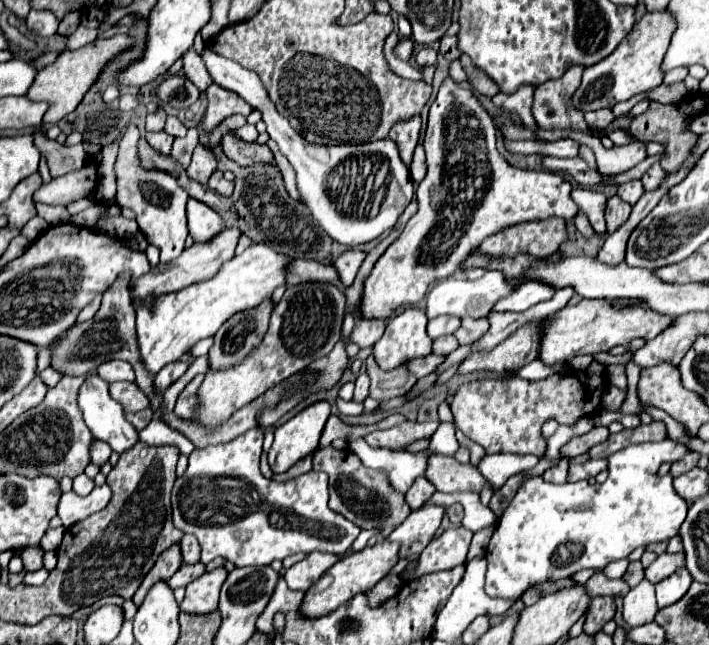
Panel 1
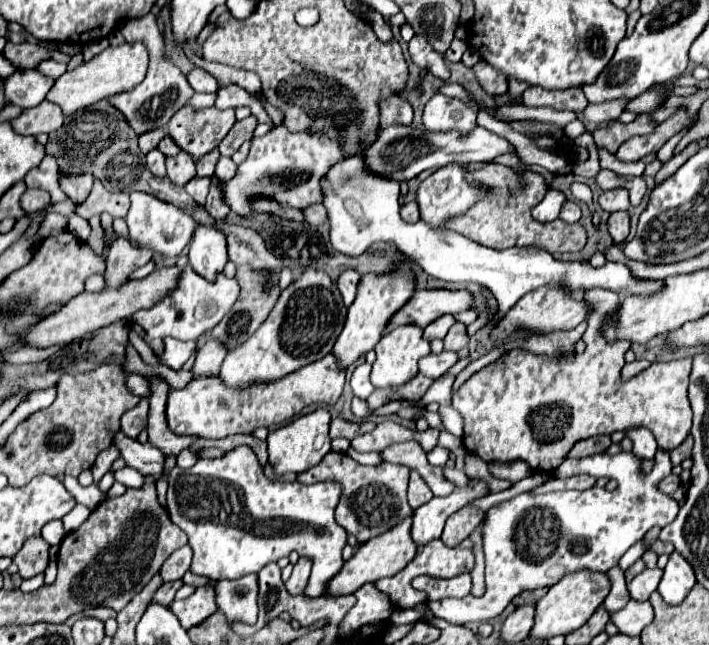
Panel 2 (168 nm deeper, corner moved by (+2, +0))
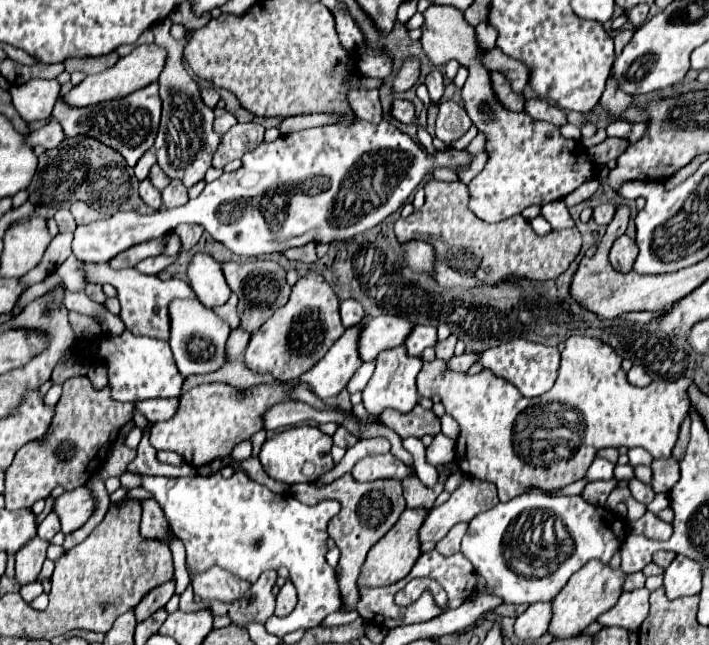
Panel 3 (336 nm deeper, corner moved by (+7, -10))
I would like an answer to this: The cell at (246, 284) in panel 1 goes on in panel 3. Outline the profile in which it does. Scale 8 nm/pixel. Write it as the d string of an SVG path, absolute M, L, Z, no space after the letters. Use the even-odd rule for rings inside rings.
M109 263L85 265L83 267L87 283L109 283L117 289L117 299L121 303L121 321L133 335L147 335L155 339L169 339L169 311L167 305L175 297L195 297L193 289L181 279L161 281L155 275L143 275L135 269L111 269Z

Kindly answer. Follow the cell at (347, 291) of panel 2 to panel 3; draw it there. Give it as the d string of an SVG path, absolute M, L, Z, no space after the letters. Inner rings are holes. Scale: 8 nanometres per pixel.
M355 299L341 301L341 321L345 327L355 327L357 323L361 323L363 317L365 317L365 311L361 303L357 303Z

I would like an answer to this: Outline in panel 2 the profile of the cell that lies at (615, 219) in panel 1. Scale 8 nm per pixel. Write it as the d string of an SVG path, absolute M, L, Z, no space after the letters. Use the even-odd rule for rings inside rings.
M618 211L618 213L610 213L608 217L608 231L614 239L614 243L620 243L628 237L628 231L630 231L630 219L628 219L628 213L626 211Z

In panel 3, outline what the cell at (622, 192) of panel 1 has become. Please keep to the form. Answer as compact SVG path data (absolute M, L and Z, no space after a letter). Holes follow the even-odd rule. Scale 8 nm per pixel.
M603 203L593 209L593 219L597 225L609 225L613 215L615 215L615 205L611 205L611 203Z

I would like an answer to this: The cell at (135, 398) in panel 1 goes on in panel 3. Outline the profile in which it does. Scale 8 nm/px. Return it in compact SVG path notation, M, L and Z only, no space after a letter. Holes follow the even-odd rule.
M87 377L67 379L47 435L21 447L5 473L5 507L29 509L35 501L47 499L57 485L65 491L85 485L107 457L121 427L131 421L131 413L133 405L113 401L109 387L97 391Z

